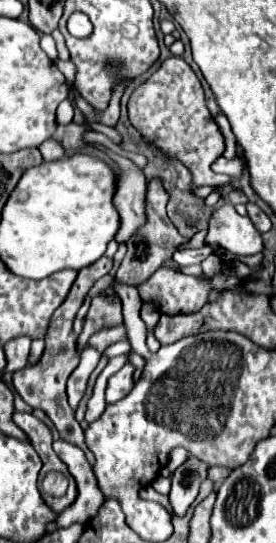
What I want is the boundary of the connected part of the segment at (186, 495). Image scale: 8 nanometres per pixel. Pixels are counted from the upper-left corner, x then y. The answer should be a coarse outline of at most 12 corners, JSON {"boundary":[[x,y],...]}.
{"boundary":[[193,455],[175,469],[169,493],[175,515],[195,501],[209,465]]}

